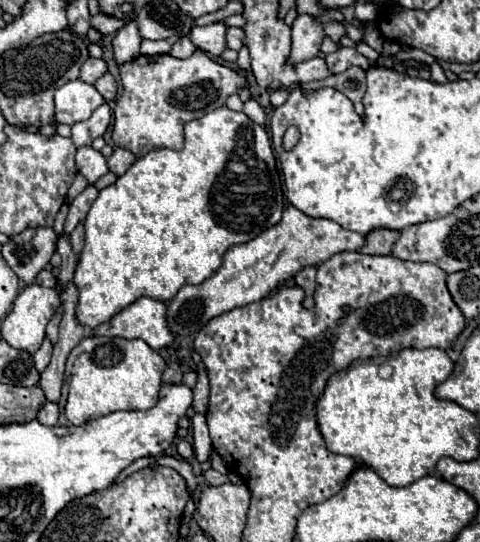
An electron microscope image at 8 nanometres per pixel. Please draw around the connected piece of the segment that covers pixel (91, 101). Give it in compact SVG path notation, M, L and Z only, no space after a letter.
M76 79L56 89L54 103L56 103L54 113L56 123L74 125L78 121L88 119L92 111L104 103L104 97L96 91L94 85L80 83L80 79Z

